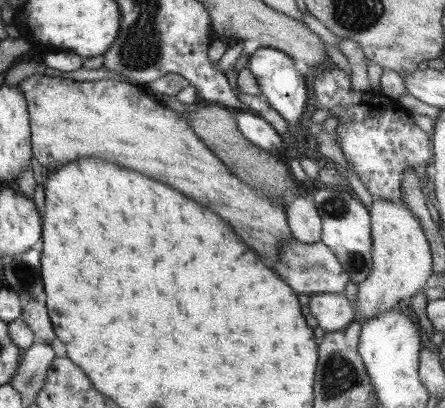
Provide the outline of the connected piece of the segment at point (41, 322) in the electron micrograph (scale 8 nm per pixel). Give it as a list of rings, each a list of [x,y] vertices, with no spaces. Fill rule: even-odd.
[[[29,298],[22,309],[20,318],[30,326],[32,332],[36,334],[38,342],[50,344],[56,352],[56,357],[66,357],[64,345],[56,339],[58,336],[52,329],[52,323],[48,319],[48,311],[46,311],[44,303],[40,303],[40,300],[36,300],[36,298]]]

